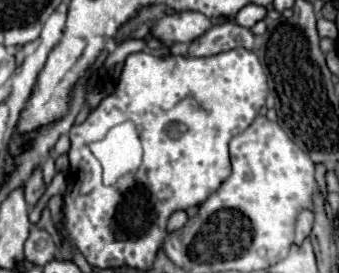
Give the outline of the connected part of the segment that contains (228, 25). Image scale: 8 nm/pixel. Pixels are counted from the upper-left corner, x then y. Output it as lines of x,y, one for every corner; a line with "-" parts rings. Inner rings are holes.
225,20
215,24
189,44
189,56
213,56
219,52
227,52
231,48
247,48
253,50
255,36
249,28
235,24
233,20

